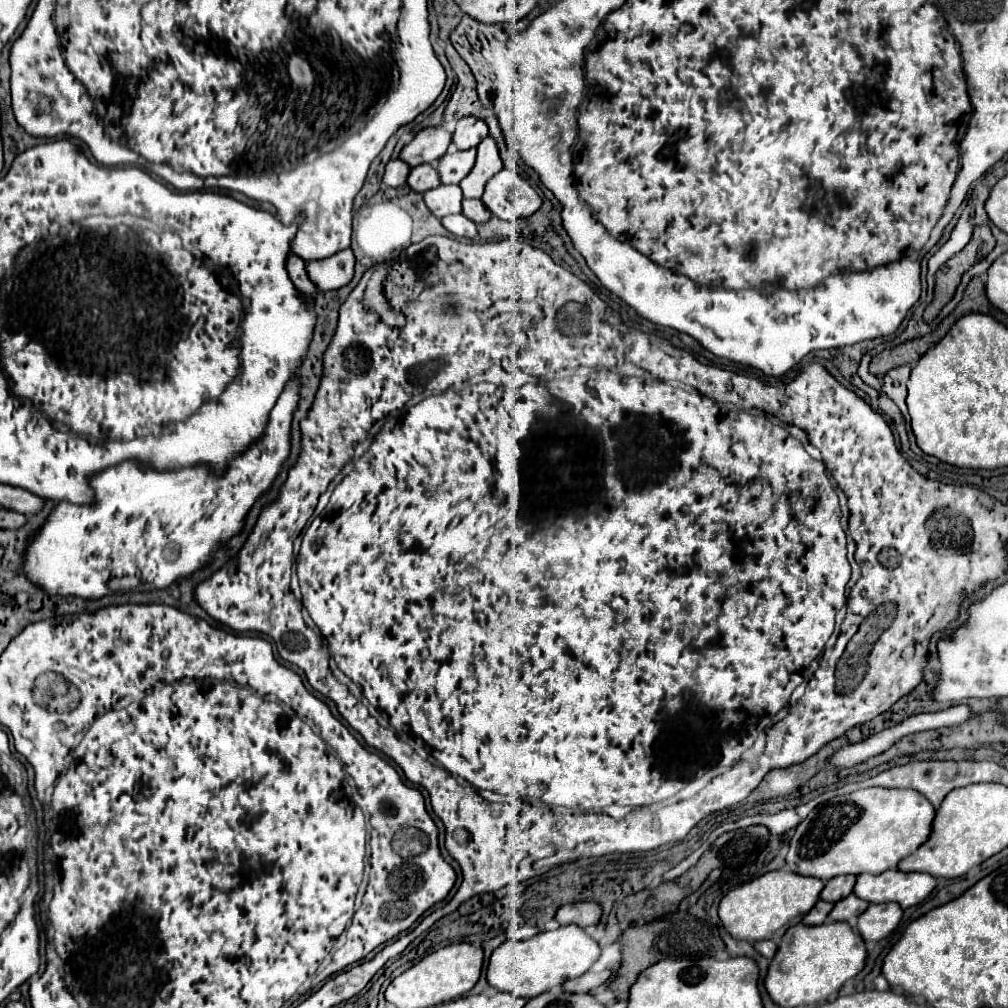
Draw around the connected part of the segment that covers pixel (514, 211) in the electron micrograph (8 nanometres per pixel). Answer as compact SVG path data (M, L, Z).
M507 167L487 181L481 201L493 217L507 221L529 217L541 207L541 197L537 191Z

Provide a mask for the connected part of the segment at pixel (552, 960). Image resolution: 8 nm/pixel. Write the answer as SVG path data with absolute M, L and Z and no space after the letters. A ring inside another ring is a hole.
M577 925L543 931L525 941L505 941L489 957L487 983L497 991L511 993L513 997L531 999L551 987L559 987L567 979L581 977L599 959L599 953L597 941Z

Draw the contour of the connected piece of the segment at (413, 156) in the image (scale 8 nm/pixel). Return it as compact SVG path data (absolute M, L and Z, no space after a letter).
M425 127L413 137L411 143L401 149L399 159L411 167L421 163L433 163L447 153L449 143L451 133L447 133L443 127Z

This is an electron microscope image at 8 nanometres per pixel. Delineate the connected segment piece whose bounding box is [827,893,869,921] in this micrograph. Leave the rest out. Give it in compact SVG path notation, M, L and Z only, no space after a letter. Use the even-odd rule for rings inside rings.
M851 893L851 895L847 895L845 899L841 899L833 905L827 921L847 921L853 915L861 915L867 907L869 907L867 901L863 901L863 899L859 899L857 895Z

